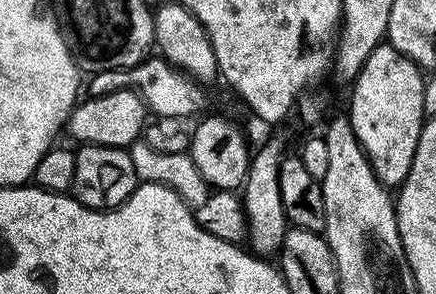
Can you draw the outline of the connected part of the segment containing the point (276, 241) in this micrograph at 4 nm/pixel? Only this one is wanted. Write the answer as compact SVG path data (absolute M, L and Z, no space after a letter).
M269 139L258 151L256 148L252 152L249 160L249 172L245 174L243 204L247 247L252 254L258 257L276 256L283 245L287 220L285 218L283 197L279 197L279 169L281 168L281 162L285 160L286 154L287 148L285 148L283 140Z

